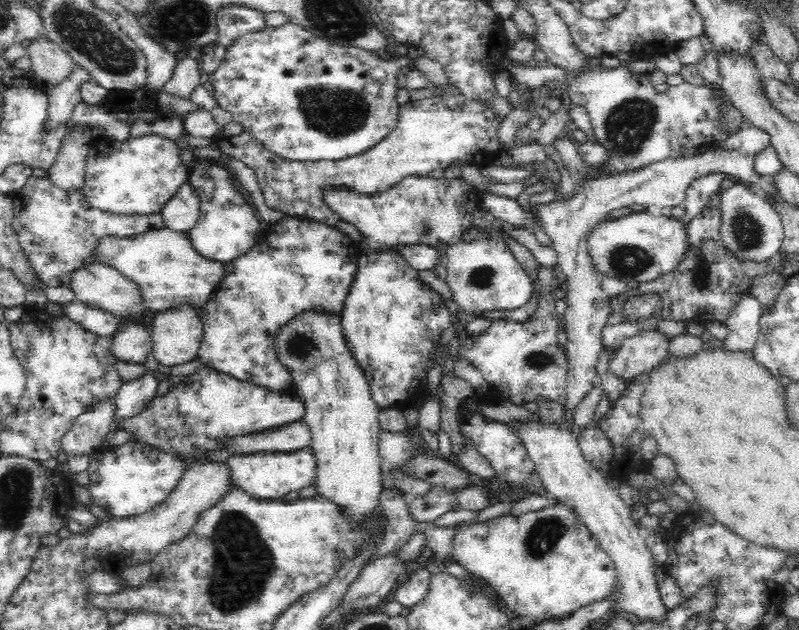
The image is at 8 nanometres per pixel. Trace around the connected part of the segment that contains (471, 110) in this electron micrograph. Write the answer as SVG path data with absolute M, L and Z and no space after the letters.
M438 93L422 100L408 101L400 106L397 125L380 142L362 154L342 160L300 162L288 160L270 152L249 132L220 137L212 142L220 152L241 160L256 173L265 203L287 216L302 217L335 226L339 216L326 204L328 188L343 188L356 194L373 195L384 192L406 176L432 174L438 168L448 168L454 161L472 161L495 144L495 134L502 119L491 108L477 100L452 95L442 99Z

